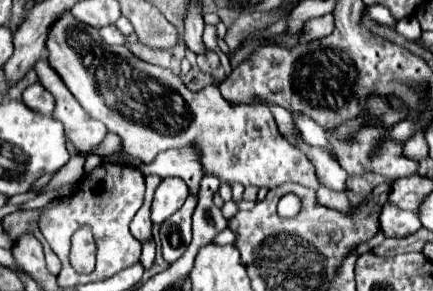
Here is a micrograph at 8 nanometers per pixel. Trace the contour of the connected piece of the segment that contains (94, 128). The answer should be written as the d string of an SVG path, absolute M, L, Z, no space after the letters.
M44 59L38 61L38 65L34 65L34 71L38 73L38 79L44 85L44 89L48 89L54 95L56 107L52 117L62 121L66 135L72 139L72 143L78 149L86 149L86 151L96 149L108 133L106 125L102 125L100 121L94 121L78 105L78 101L74 101L74 95L66 89L58 73L54 73L54 69L50 69L50 65L46 65Z

